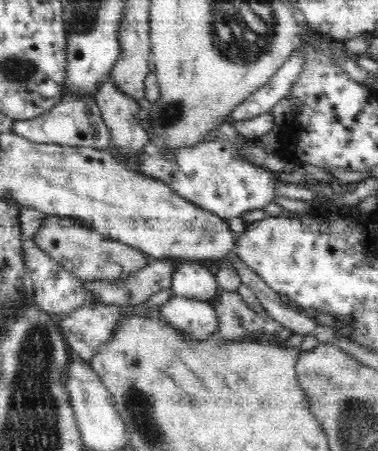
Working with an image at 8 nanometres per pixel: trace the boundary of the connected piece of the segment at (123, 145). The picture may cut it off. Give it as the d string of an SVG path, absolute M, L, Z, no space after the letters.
M110 75L102 81L102 85L98 87L94 98L102 113L102 120L104 120L106 128L108 128L111 133L111 142L107 145L105 150L121 164L124 164L125 167L134 169L132 161L134 161L136 155L142 151L142 147L149 143L147 128L140 127L139 121L136 119L141 110L137 100L124 95L119 89L116 89L111 82Z

